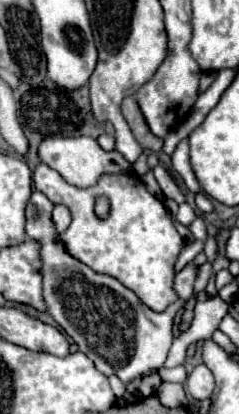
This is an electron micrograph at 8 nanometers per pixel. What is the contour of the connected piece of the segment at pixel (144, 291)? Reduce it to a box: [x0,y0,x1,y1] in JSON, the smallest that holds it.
[33,164,185,312]

